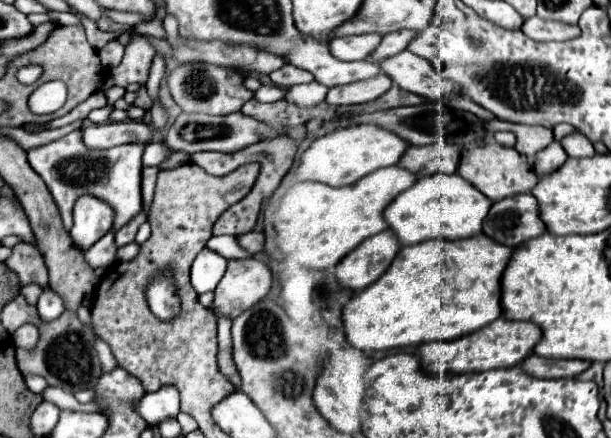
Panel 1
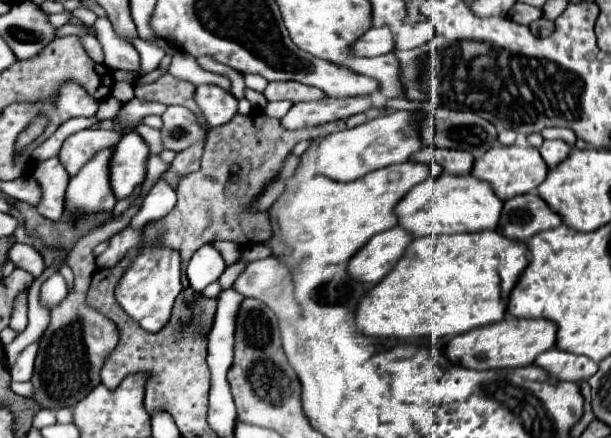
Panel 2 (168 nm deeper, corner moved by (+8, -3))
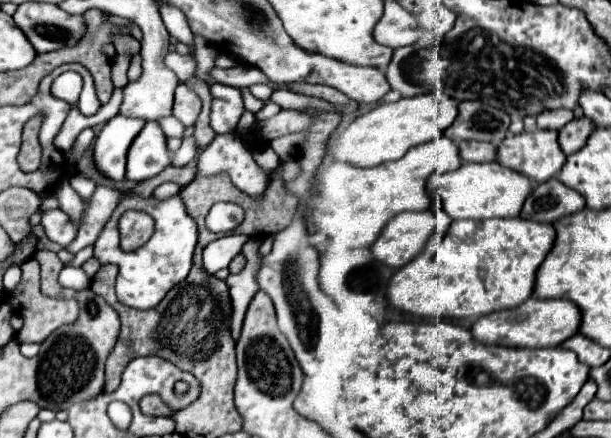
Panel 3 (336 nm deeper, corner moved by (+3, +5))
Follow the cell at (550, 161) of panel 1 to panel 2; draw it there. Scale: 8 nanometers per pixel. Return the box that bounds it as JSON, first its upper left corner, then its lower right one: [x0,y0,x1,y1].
[540,140,572,168]

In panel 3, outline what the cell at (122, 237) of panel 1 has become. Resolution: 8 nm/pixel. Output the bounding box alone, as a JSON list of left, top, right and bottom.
[171,138,197,166]

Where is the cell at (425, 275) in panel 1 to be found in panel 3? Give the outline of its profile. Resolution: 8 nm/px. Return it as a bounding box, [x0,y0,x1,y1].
[387,218,555,318]

